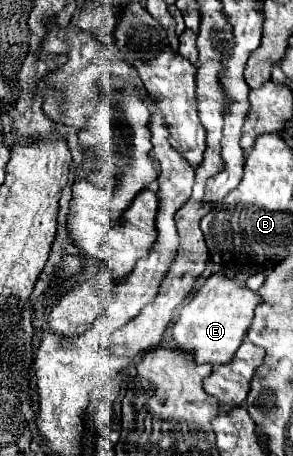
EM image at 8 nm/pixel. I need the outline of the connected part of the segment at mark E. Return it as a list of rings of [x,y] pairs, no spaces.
[[[223,273],[207,277],[203,287],[187,305],[183,305],[179,319],[173,323],[173,339],[177,349],[191,353],[195,363],[229,363],[229,359],[233,359],[235,351],[243,343],[245,331],[251,327],[253,309],[257,303],[259,295],[255,291],[249,291]]]

